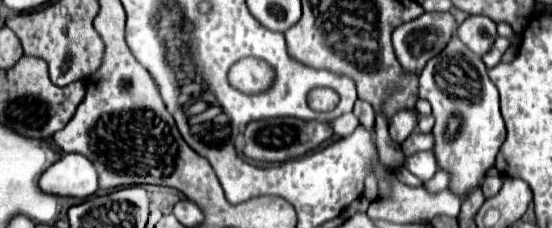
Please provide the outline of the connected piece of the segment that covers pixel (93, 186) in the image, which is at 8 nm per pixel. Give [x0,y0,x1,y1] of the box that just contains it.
[39,154,97,198]

